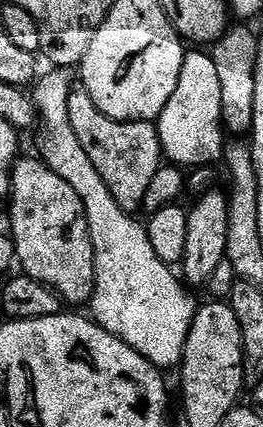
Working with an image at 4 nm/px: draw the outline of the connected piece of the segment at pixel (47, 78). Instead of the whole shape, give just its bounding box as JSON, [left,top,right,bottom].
[30,69,198,368]

